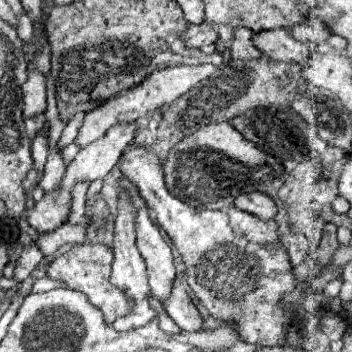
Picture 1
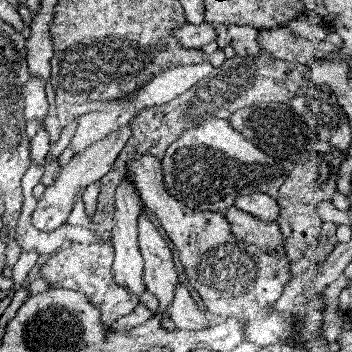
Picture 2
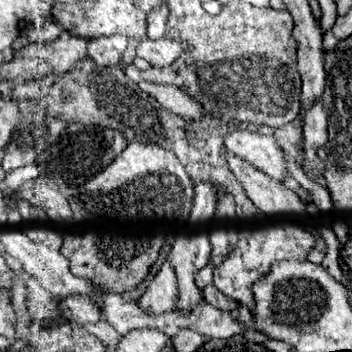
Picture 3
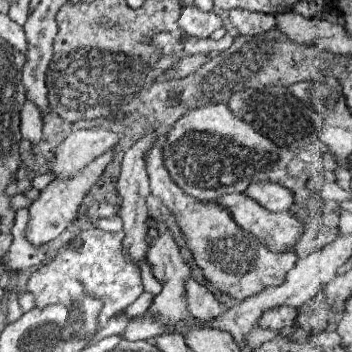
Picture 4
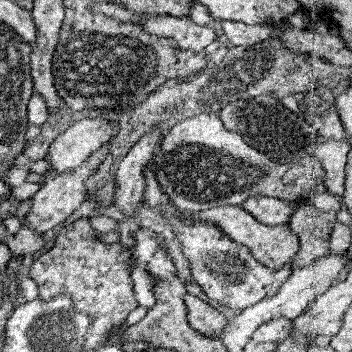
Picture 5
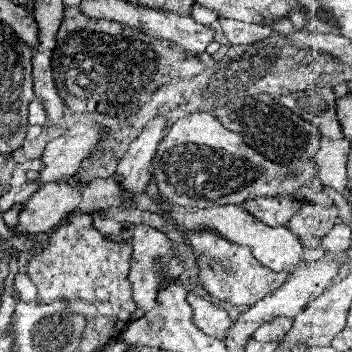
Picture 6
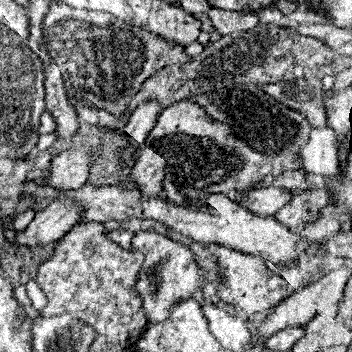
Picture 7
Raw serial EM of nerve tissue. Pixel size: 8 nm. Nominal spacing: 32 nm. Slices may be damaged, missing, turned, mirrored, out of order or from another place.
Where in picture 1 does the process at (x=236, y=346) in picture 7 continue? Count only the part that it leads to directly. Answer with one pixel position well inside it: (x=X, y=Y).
(x=180, y=309)

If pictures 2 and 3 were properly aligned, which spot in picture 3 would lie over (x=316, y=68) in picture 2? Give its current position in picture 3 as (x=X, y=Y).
(x=35, y=83)

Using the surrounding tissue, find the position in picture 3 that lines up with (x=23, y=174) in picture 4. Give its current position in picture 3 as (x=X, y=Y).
(x=323, y=184)

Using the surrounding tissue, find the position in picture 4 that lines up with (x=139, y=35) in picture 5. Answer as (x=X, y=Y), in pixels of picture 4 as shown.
(x=133, y=48)

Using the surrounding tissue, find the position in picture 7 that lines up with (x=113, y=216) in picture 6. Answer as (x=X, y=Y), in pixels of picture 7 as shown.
(x=125, y=226)

